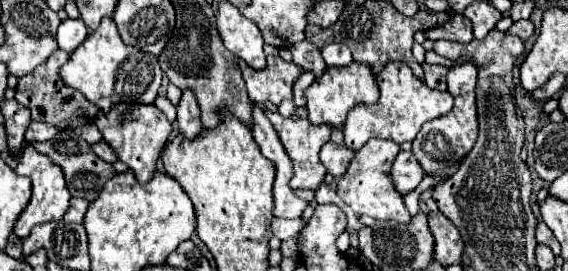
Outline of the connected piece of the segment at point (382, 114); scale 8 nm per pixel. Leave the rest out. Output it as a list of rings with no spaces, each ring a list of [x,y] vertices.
[[[387,62],[385,68],[377,74],[381,96],[375,104],[357,104],[353,110],[349,110],[343,134],[345,134],[345,146],[351,150],[361,148],[371,138],[387,138],[397,144],[413,142],[421,126],[437,116],[447,114],[453,108],[453,96],[449,92],[439,92],[419,78],[413,76],[411,68],[405,62]]]

